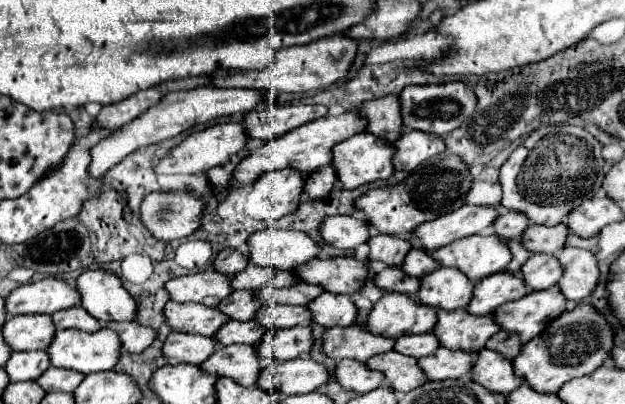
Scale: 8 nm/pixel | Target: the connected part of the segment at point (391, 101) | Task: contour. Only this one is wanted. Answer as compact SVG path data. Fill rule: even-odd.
M386 95L382 99L374 99L374 103L364 103L358 109L358 115L366 119L366 133L378 135L388 143L394 143L402 129L400 117L400 101L396 95Z

